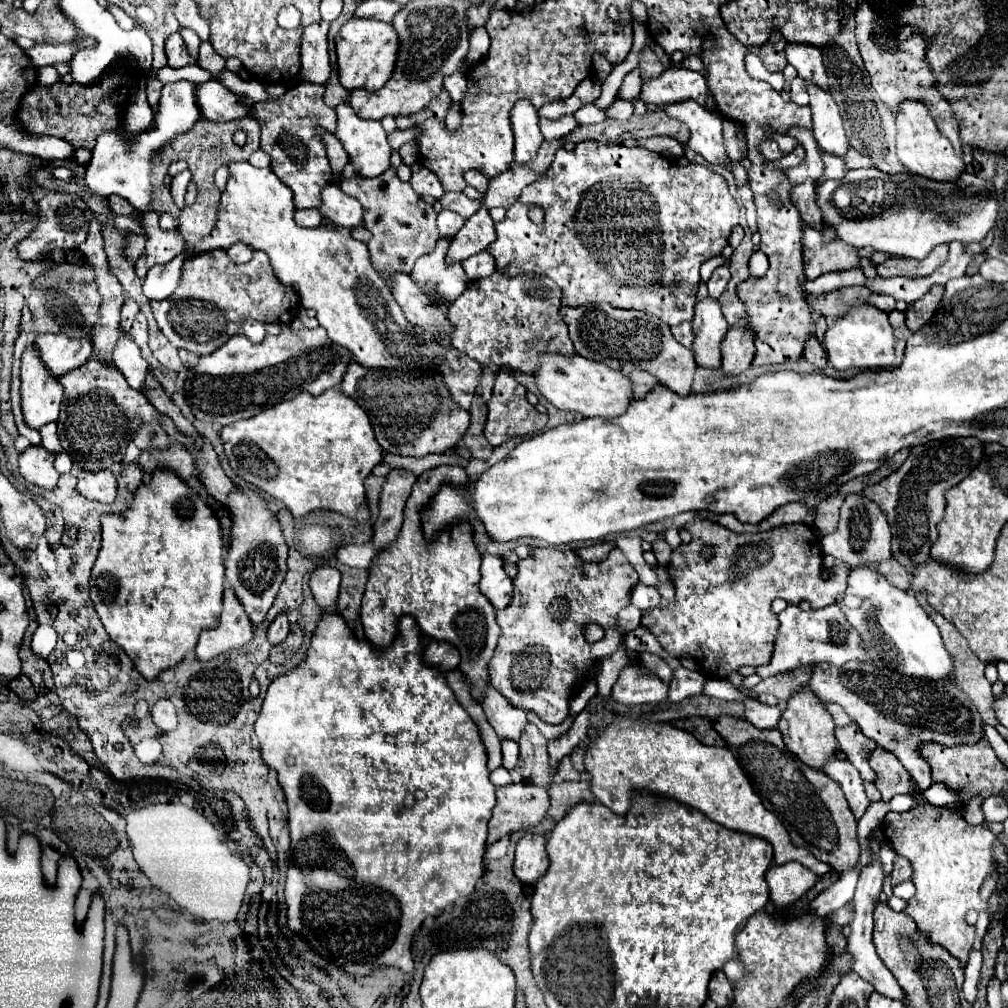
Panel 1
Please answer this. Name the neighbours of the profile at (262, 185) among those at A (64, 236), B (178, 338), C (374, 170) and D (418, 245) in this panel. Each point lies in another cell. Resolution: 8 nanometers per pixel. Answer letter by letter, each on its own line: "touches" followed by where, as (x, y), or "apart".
A: apart
B: touches (277, 278)
C: apart
D: touches (372, 265)

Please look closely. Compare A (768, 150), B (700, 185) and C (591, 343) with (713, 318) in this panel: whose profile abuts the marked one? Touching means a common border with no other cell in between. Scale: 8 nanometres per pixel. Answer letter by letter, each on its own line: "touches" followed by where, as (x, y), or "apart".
A: apart
B: touches (693, 310)
C: touches (694, 357)

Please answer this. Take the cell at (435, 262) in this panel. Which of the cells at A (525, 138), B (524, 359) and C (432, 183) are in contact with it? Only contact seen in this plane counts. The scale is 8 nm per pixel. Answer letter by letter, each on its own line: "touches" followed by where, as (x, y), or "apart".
A: apart
B: touches (458, 295)
C: apart

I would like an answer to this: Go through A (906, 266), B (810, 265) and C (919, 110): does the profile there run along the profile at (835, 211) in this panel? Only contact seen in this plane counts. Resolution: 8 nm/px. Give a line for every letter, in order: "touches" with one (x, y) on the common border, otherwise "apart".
A: touches (925, 256)
B: touches (848, 244)
C: touches (934, 179)

